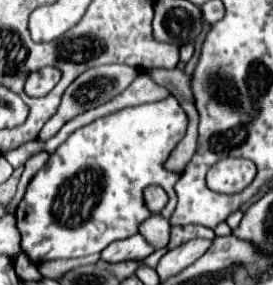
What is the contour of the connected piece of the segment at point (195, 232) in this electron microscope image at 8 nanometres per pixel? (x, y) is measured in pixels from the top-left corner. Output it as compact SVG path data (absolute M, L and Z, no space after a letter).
M188 225L188 227L170 227L170 243L168 249L174 249L190 239L214 239L214 231L208 227L200 227L200 225Z

